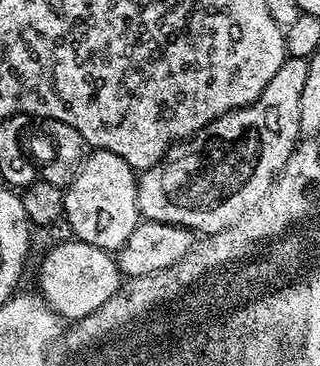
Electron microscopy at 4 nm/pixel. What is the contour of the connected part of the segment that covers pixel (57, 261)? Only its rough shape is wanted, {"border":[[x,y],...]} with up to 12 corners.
{"border":[[54,244],[37,289],[59,319],[86,317],[123,289],[111,251]]}

